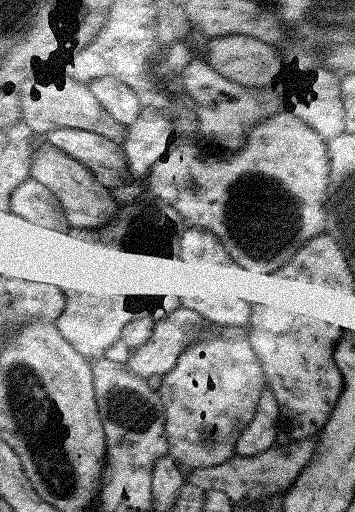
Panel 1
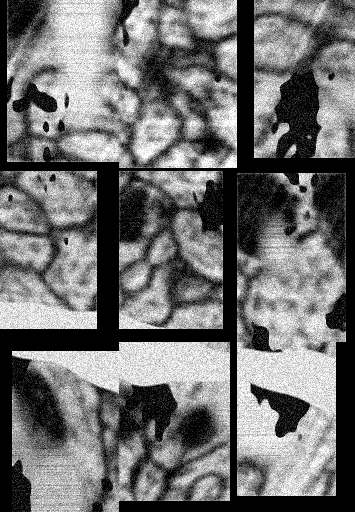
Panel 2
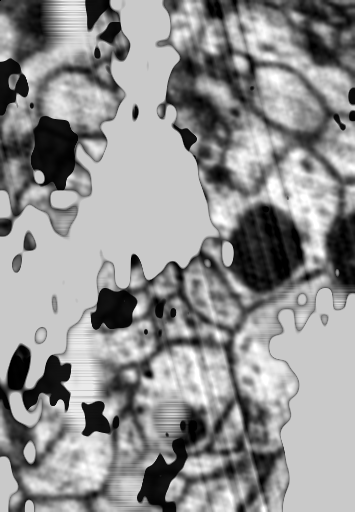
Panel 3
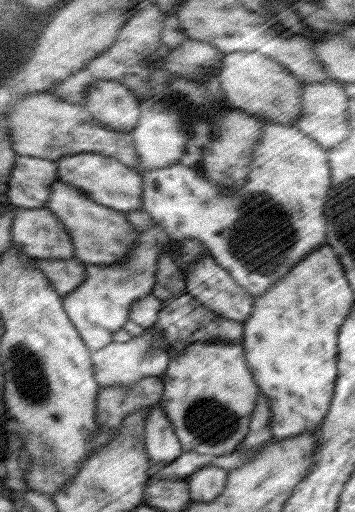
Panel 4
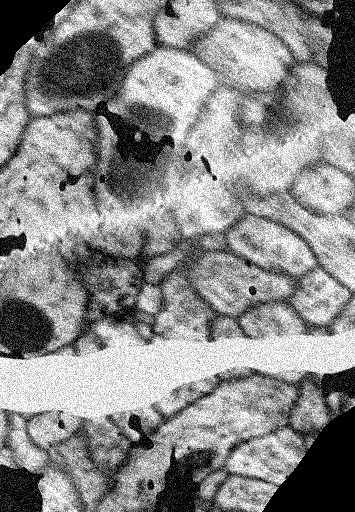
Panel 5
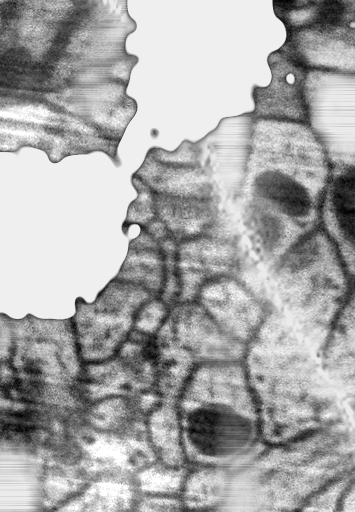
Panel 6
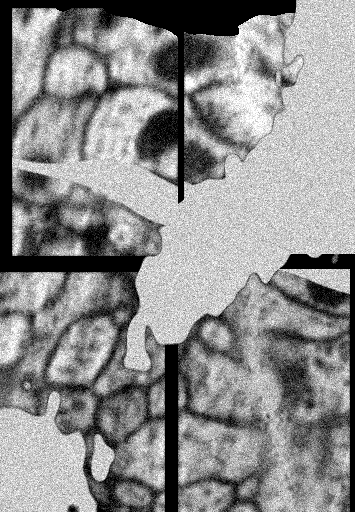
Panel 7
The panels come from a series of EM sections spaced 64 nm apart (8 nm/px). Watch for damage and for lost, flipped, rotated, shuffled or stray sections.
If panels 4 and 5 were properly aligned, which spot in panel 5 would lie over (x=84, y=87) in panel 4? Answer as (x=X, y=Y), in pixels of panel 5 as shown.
(x=354, y=200)

